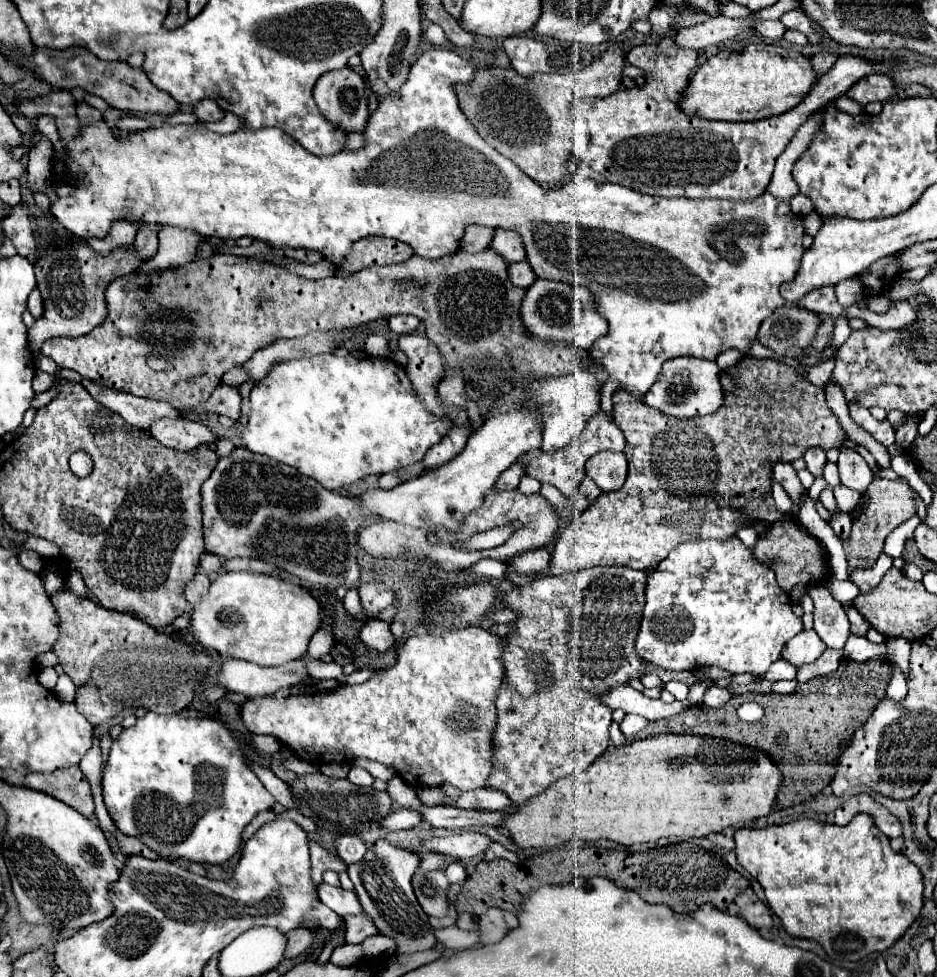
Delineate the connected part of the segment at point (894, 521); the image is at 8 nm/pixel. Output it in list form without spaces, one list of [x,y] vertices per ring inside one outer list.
[[[874,479],[868,489],[868,507],[866,511],[860,515],[860,519],[854,519],[852,523],[852,533],[850,533],[850,541],[844,543],[846,553],[848,553],[848,569],[870,569],[878,555],[882,553],[884,547],[884,539],[906,519],[910,519],[912,515],[916,515],[916,501],[914,495],[916,491],[908,485],[906,479],[900,481],[888,481],[888,479]]]

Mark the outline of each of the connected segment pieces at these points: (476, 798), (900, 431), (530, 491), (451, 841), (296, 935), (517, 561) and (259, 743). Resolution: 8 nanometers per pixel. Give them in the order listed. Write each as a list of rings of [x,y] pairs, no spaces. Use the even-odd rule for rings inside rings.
[[[482,787],[482,789],[474,789],[474,791],[462,793],[458,797],[458,801],[452,803],[452,805],[454,807],[462,807],[462,809],[500,811],[500,809],[508,809],[512,805],[512,801],[502,791],[496,791],[496,789],[490,789],[490,787]]]
[[[908,421],[896,429],[896,443],[904,449],[904,453],[908,453],[908,449],[912,447],[912,443],[916,439],[916,427],[918,427],[916,421]]]
[[[522,475],[522,481],[520,481],[520,487],[518,487],[518,489],[520,489],[524,495],[534,495],[534,493],[540,491],[540,487],[542,487],[540,481],[536,481],[536,479],[528,477],[528,475]]]
[[[464,833],[464,835],[442,837],[442,839],[430,839],[426,843],[426,849],[432,849],[436,853],[444,853],[444,855],[450,855],[458,861],[464,861],[470,857],[480,857],[490,843],[492,841],[486,835]]]
[[[298,927],[298,929],[288,931],[284,937],[286,937],[286,941],[288,941],[284,955],[286,955],[286,957],[298,957],[300,953],[304,953],[304,951],[310,947],[314,935],[312,935],[312,931],[306,929],[306,927]]]
[[[546,549],[526,551],[526,553],[520,553],[520,555],[516,555],[516,557],[512,557],[508,561],[508,565],[510,565],[512,571],[526,573],[526,575],[546,571],[548,569],[548,563],[550,563],[550,553]]]
[[[254,735],[252,743],[260,753],[276,753],[276,751],[280,751],[280,743],[272,735]]]

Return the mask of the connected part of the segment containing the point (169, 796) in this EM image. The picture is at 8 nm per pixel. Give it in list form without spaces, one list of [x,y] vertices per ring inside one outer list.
[[[146,713],[134,727],[124,729],[112,743],[104,767],[104,803],[116,827],[142,839],[166,857],[186,857],[196,863],[224,863],[240,851],[240,835],[256,813],[270,809],[276,799],[250,769],[240,739],[212,717],[182,717]]]

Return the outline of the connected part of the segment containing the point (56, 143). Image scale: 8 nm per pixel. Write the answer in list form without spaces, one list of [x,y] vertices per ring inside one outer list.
[[[48,115],[40,116],[37,120],[37,130],[44,136],[48,137],[55,150],[63,149],[56,127],[56,120],[53,117]]]

